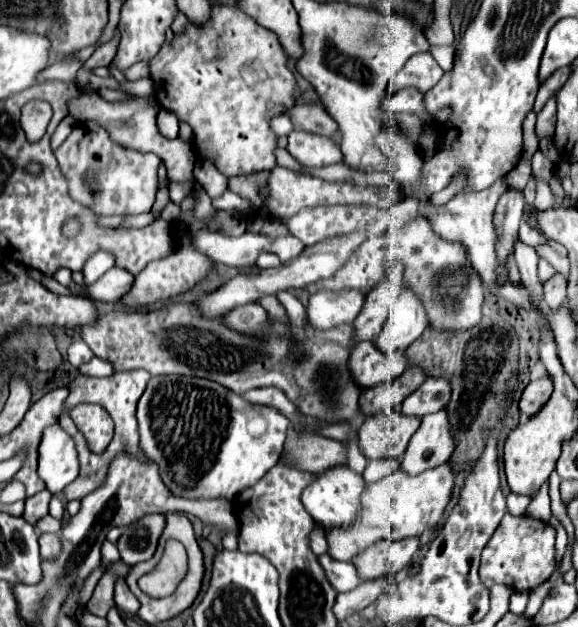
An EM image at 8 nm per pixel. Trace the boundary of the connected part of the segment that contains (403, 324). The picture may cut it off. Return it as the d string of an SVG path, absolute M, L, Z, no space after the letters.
M404 287L390 311L384 331L376 339L376 345L390 355L396 351L406 351L408 345L414 343L424 333L426 327L428 315L418 293Z

